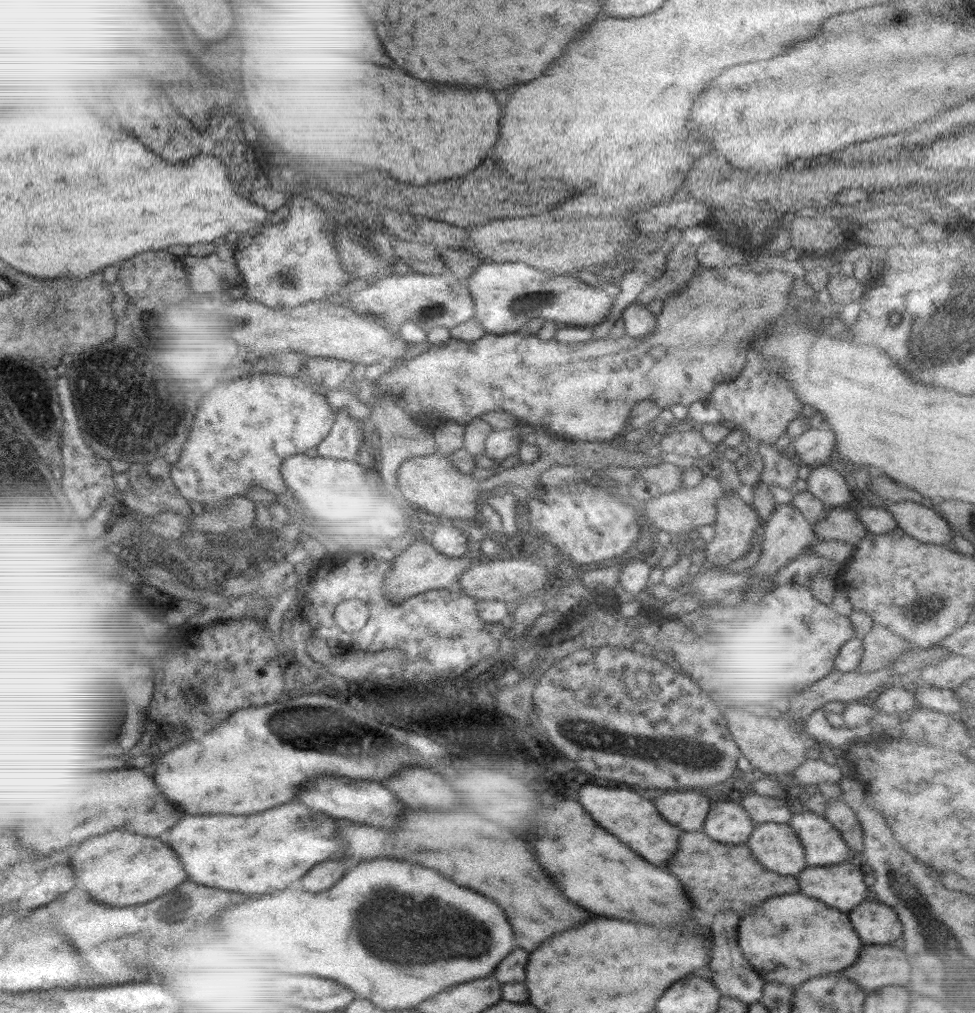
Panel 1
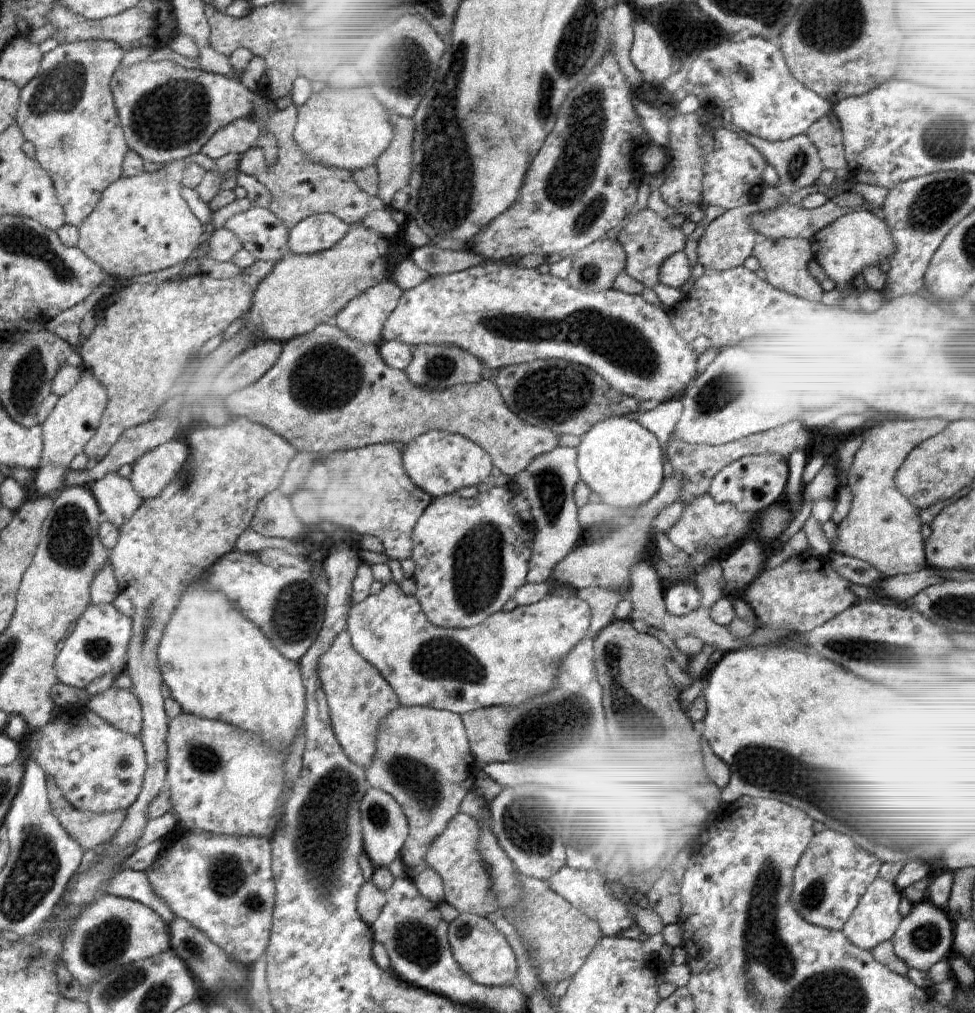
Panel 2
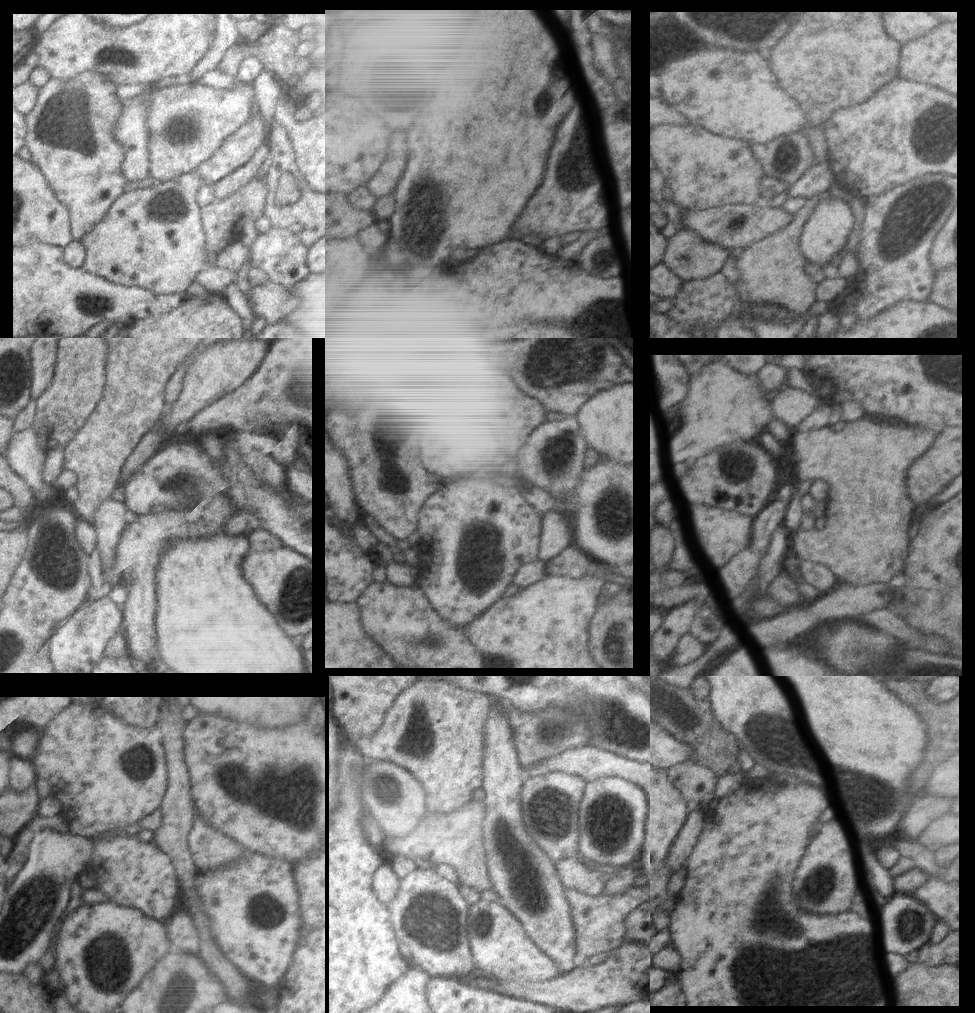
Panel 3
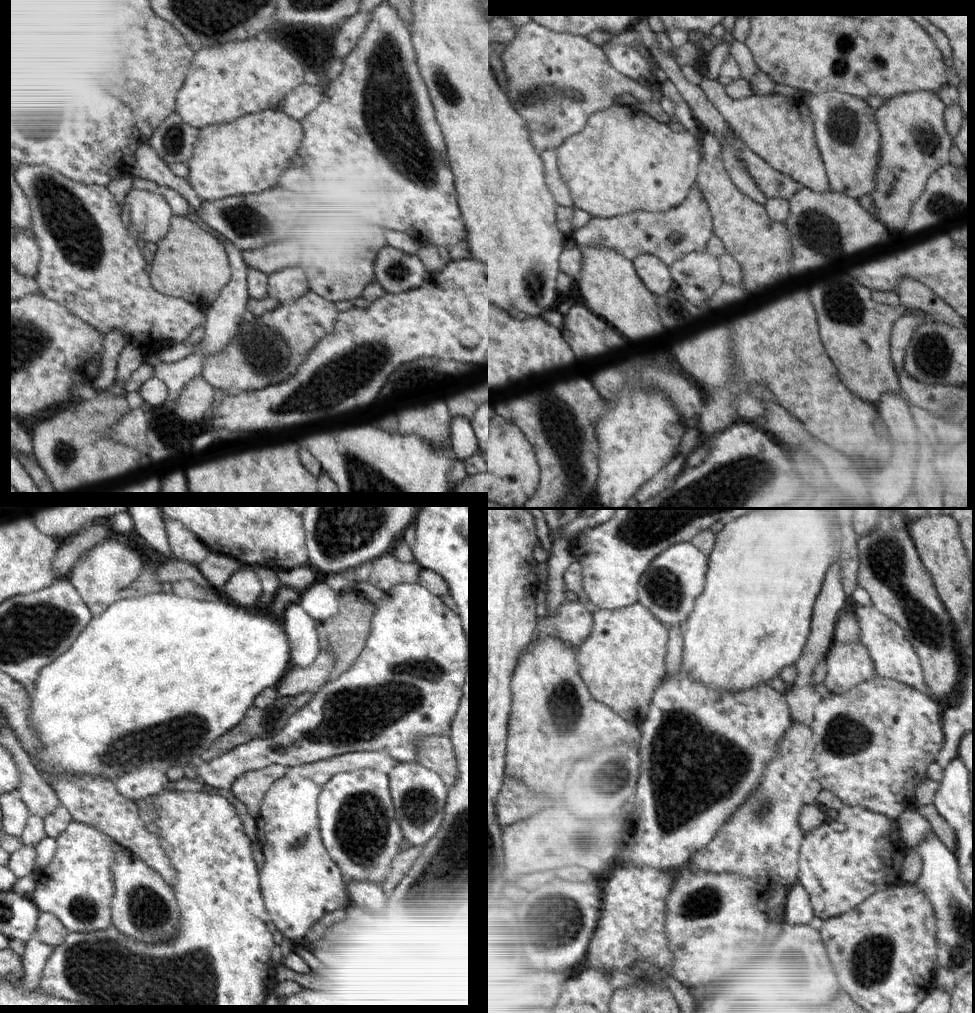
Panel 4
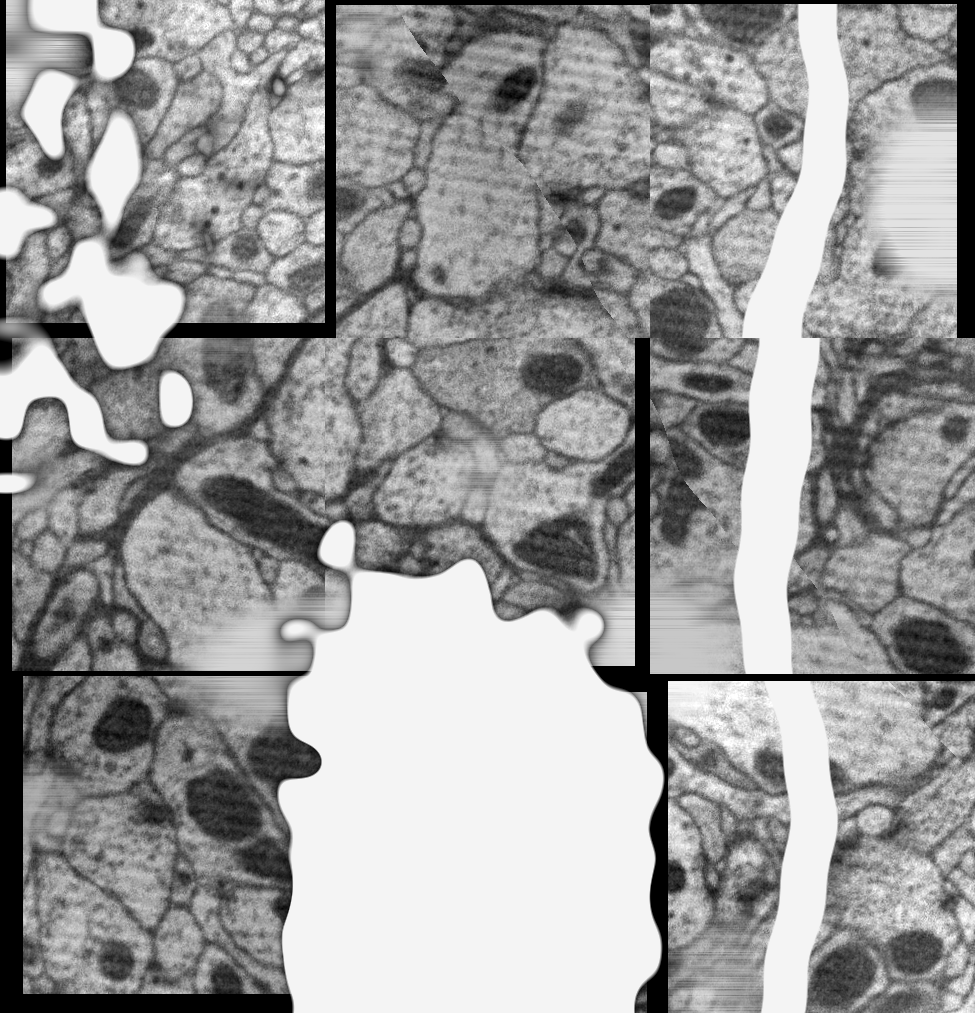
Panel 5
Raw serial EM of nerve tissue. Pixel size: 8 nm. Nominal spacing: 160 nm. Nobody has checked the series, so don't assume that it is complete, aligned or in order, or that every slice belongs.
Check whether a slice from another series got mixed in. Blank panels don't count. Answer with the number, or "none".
1

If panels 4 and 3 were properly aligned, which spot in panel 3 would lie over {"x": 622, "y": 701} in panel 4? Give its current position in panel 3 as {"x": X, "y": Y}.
{"x": 364, "y": 697}

